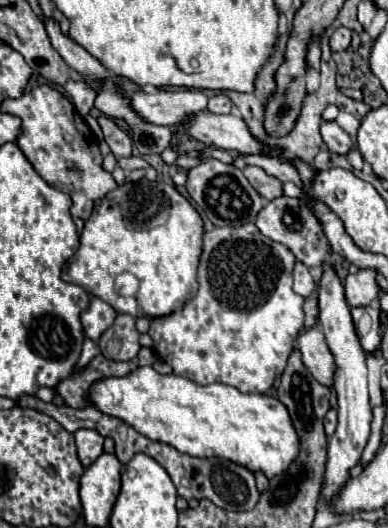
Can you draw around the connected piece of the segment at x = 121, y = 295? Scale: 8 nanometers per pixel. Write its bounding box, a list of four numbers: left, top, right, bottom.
[62,181,204,317]

